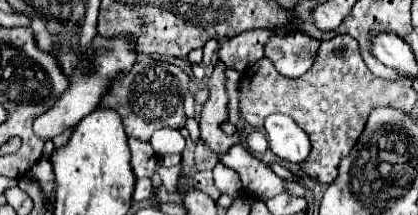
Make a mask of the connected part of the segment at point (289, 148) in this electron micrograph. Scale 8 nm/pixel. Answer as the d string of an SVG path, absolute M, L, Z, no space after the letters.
M271 114L269 118L265 118L265 134L269 150L281 160L299 164L307 158L311 150L309 138L289 116Z

